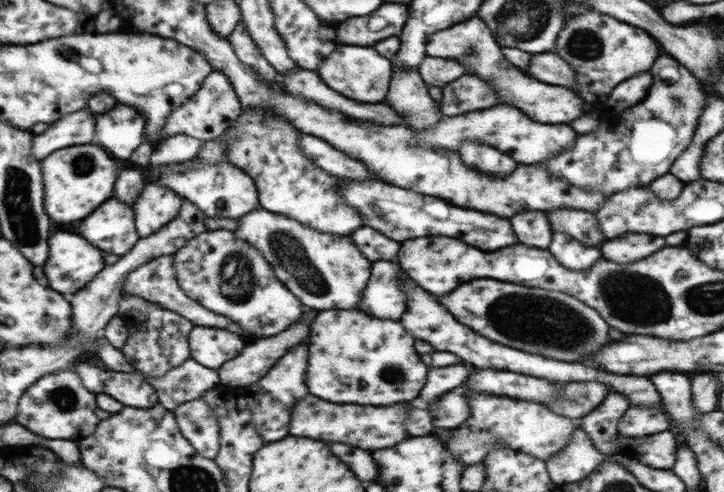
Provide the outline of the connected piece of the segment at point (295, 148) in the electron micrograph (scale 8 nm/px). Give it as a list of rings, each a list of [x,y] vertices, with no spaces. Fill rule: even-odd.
[[[243,108],[240,119],[228,133],[227,156],[229,162],[247,172],[258,189],[260,206],[270,212],[288,216],[315,232],[338,236],[351,236],[363,227],[356,208],[348,208],[338,196],[340,179],[328,176],[320,168],[312,168],[312,162],[300,151],[298,134],[289,121],[273,113],[258,113],[253,108]]]

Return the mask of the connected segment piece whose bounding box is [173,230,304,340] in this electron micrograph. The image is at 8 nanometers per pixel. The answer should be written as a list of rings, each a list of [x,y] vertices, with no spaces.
[[[207,230],[174,254],[180,288],[208,310],[236,321],[246,339],[270,337],[286,330],[304,312],[300,300],[278,279],[270,263],[248,241],[230,230]]]

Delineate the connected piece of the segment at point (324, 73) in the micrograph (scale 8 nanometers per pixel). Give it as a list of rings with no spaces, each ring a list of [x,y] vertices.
[[[338,44],[336,50],[322,60],[317,73],[326,86],[342,94],[342,97],[358,102],[382,103],[385,102],[392,80],[392,61],[374,48]]]

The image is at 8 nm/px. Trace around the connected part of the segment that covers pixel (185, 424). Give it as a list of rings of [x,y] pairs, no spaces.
[[[194,399],[172,410],[182,435],[200,453],[213,459],[219,450],[220,423],[204,399]]]

